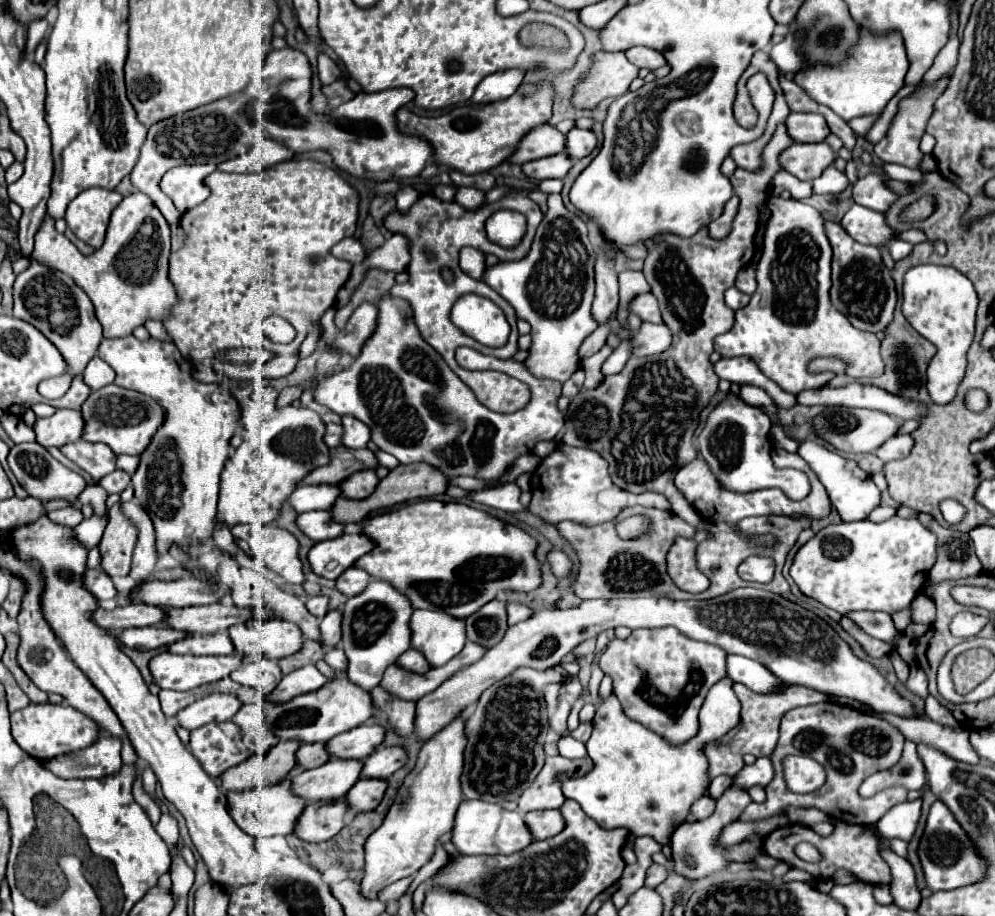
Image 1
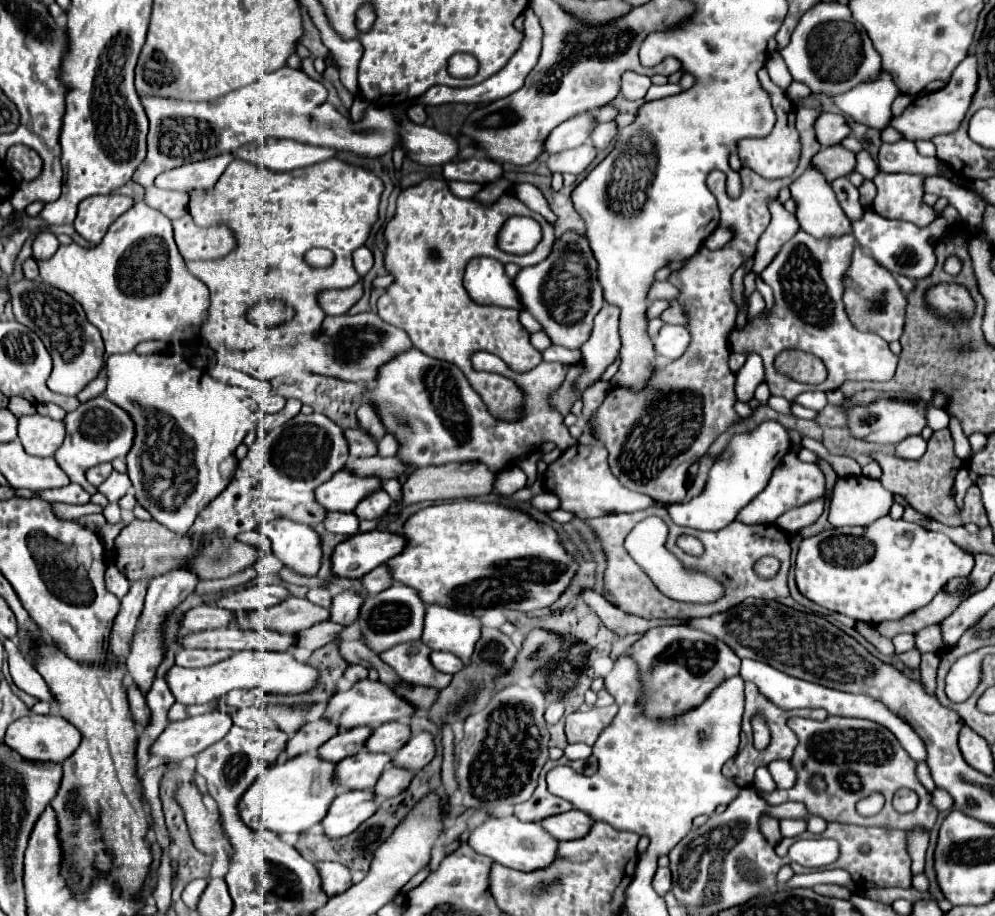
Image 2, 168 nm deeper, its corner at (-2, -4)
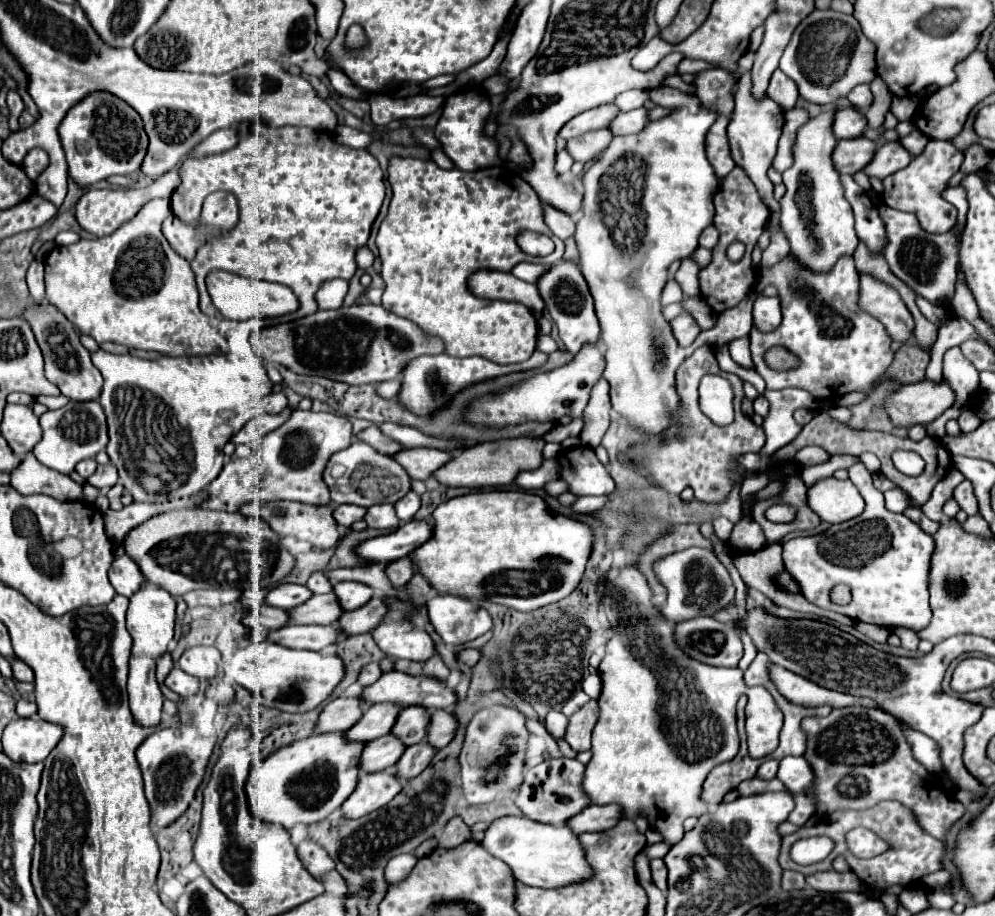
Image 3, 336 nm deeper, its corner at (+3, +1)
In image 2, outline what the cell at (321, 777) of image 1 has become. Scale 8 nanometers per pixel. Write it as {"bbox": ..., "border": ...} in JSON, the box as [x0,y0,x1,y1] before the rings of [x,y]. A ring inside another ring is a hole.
{"bbox":[337,752,391,790],"border":[[[359,752],[337,764],[337,780],[349,790],[371,790],[383,768],[391,764],[391,756],[377,752]]]}

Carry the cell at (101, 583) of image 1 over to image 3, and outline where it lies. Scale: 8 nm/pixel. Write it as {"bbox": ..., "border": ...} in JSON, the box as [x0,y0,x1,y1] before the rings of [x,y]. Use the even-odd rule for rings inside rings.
{"bbox":[108,555,144,597],"border":[[[128,555],[114,559],[114,563],[110,565],[110,571],[108,571],[108,577],[110,577],[110,583],[116,589],[116,593],[124,595],[124,597],[134,595],[134,591],[138,591],[138,587],[144,581],[142,573],[138,571],[138,565]]]}

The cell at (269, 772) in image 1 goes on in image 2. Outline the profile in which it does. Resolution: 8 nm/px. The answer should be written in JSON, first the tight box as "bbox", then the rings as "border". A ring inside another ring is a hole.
{"bbox":[287,720,339,756],"border":[[[317,720],[317,722],[309,722],[305,726],[301,726],[301,730],[289,738],[287,742],[287,752],[289,756],[297,756],[297,754],[315,754],[319,746],[325,744],[327,738],[333,738],[335,734],[339,734],[339,728],[335,728],[335,724],[331,724],[331,720]]]}

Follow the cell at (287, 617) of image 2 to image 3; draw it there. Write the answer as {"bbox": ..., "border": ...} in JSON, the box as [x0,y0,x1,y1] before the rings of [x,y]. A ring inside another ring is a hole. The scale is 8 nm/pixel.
{"bbox":[288,595,342,625],"border":[[[312,595],[302,605],[288,611],[290,621],[296,625],[332,625],[338,615],[342,615],[342,607],[336,595]]]}

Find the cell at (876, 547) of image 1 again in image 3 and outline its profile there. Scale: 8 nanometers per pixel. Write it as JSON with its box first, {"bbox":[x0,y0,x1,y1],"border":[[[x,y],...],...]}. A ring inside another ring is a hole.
{"bbox":[782,463,936,631],"border":[[[862,463],[852,465],[848,473],[866,501],[864,513],[846,523],[832,525],[832,535],[820,533],[786,541],[782,553],[784,567],[800,585],[802,595],[822,609],[882,627],[898,625],[914,631],[924,629],[932,617],[928,603],[930,561],[936,549],[932,535],[924,533],[908,517],[884,507],[884,495],[874,487],[872,474]],[[838,583],[846,583],[852,591],[848,605],[830,601],[830,591]]]}

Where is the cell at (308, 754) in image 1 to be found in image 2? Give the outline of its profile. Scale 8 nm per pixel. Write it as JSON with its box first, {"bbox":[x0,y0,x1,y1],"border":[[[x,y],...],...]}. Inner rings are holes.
{"bbox":[319,728,373,764],"border":[[[353,728],[351,732],[341,732],[319,748],[319,756],[323,760],[331,760],[337,764],[339,760],[343,760],[347,756],[353,756],[353,754],[365,750],[363,744],[367,742],[367,736],[371,732],[373,732],[371,728]]]}

